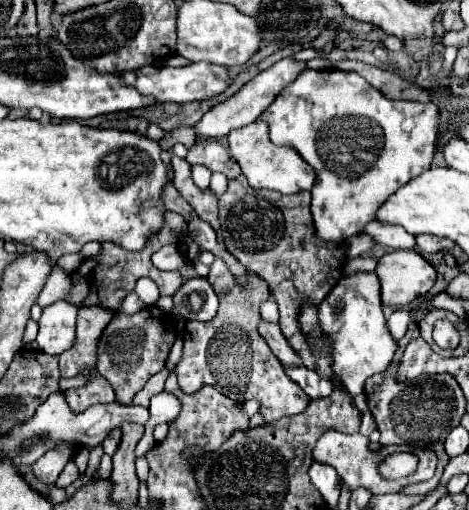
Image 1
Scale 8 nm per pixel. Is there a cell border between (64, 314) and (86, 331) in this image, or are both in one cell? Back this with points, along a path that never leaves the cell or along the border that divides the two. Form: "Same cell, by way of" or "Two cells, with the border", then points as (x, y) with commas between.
Two cells, with the border (57, 356), (74, 346), (78, 309)

